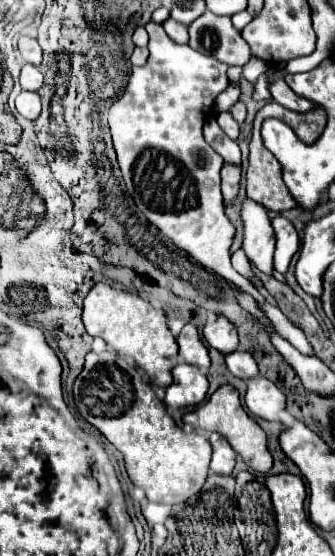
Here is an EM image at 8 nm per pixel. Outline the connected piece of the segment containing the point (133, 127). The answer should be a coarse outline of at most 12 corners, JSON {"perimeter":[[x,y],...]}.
{"perimeter":[[151,21],[109,109],[149,223],[313,347],[229,261],[223,159],[203,137],[227,65]]}

